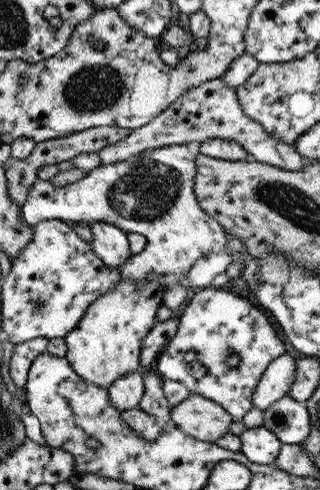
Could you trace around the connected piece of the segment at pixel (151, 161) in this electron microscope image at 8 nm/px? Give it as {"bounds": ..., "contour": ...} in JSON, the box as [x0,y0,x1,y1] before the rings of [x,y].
{"bounds":[20,144,260,293],"contour":[[[171,144],[144,150],[128,159],[100,164],[82,179],[58,187],[51,181],[36,179],[30,183],[20,217],[26,225],[44,220],[65,223],[102,221],[112,224],[126,234],[140,234],[145,239],[141,255],[133,255],[120,266],[119,276],[131,281],[154,281],[169,287],[178,283],[182,274],[200,256],[210,252],[226,252],[232,261],[243,264],[240,279],[255,293],[260,282],[256,259],[246,252],[232,255],[226,248],[225,231],[218,222],[198,206],[193,192],[196,175],[194,151],[186,144]]]}

